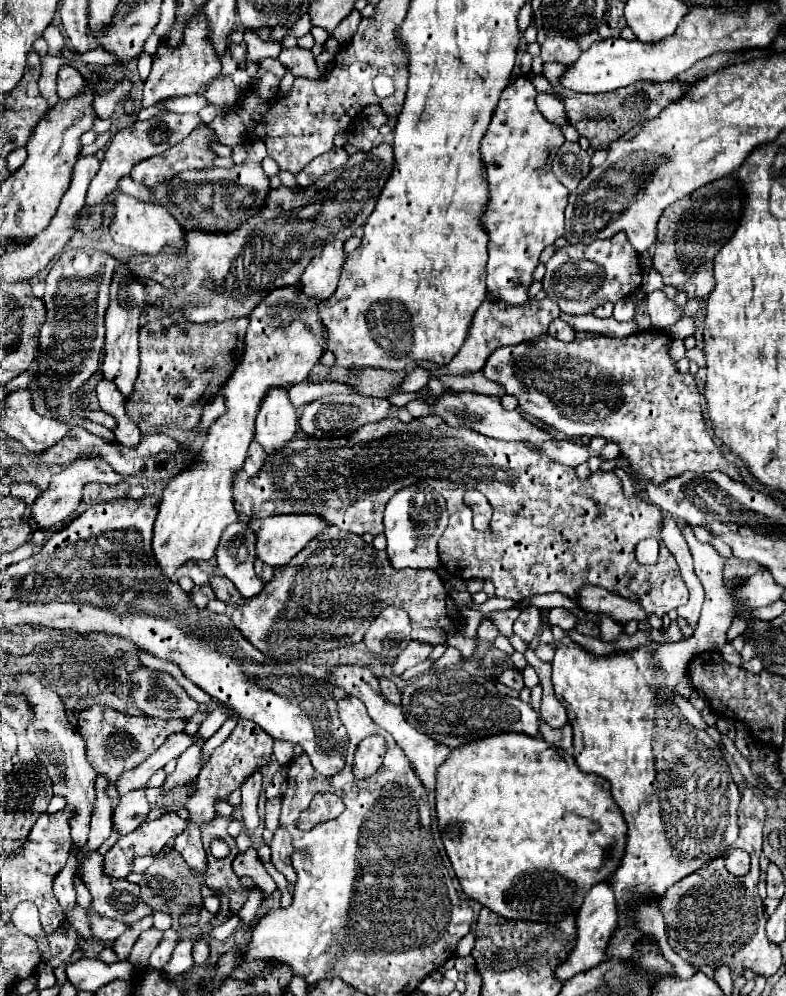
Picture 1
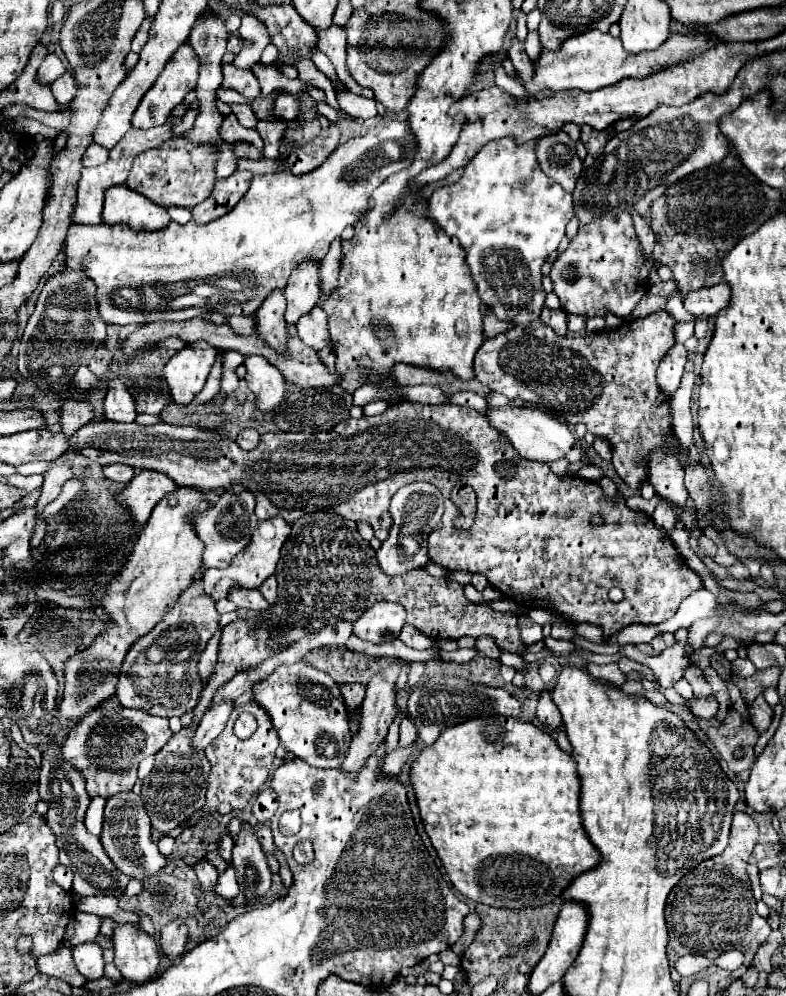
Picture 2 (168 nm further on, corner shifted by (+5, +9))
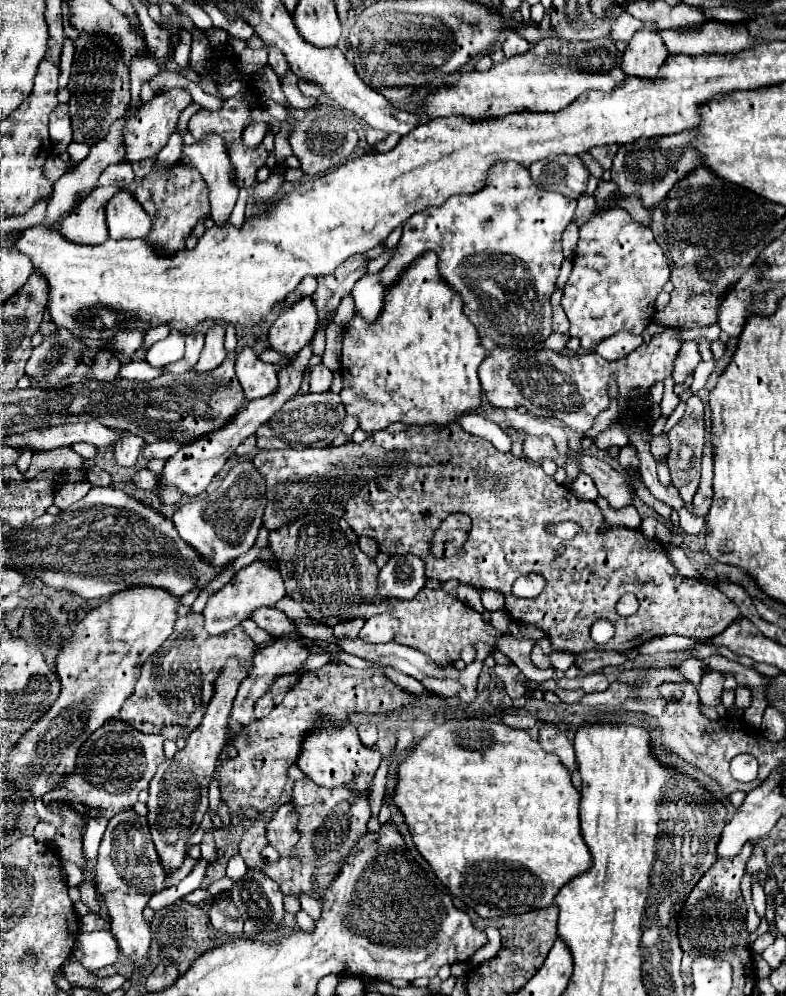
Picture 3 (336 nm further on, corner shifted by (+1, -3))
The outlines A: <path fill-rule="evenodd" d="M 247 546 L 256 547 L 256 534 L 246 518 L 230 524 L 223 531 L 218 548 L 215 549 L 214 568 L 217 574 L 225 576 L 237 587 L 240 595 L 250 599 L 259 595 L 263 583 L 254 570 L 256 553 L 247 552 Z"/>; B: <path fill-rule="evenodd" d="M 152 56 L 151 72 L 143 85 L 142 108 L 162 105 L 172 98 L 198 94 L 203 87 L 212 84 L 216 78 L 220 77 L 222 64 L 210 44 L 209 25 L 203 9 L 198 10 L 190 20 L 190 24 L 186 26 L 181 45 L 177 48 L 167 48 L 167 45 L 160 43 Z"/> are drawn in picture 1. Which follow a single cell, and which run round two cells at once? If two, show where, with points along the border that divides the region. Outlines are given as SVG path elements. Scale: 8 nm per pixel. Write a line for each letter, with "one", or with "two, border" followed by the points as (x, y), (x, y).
A: one
B: one

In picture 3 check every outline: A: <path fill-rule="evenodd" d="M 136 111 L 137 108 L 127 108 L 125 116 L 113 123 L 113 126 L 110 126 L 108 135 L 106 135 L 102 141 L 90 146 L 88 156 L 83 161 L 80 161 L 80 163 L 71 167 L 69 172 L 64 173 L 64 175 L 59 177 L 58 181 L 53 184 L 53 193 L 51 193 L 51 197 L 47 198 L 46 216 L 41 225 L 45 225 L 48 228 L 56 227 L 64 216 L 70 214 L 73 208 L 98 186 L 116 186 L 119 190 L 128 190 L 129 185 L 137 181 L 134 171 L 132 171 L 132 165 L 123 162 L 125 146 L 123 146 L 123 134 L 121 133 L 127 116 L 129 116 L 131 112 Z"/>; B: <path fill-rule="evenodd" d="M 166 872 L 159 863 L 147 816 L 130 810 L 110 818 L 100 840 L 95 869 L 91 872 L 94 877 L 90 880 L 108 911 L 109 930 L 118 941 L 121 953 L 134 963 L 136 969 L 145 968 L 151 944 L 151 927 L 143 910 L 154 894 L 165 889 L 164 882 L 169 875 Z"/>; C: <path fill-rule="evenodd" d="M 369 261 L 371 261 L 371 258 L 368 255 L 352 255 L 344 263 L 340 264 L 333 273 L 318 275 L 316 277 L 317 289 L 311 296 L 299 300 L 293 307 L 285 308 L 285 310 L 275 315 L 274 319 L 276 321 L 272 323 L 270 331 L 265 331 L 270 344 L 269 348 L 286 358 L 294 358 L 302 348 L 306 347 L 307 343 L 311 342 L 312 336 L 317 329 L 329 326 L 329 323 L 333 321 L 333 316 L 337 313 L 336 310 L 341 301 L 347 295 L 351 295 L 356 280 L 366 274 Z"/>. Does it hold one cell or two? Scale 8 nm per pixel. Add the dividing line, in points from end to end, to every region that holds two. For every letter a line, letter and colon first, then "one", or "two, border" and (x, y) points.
A: two, border (123, 162), (110, 164), (98, 176), (96, 182), (98, 185)
B: one
C: two, border (311, 296), (310, 300), (317, 312), (315, 330)

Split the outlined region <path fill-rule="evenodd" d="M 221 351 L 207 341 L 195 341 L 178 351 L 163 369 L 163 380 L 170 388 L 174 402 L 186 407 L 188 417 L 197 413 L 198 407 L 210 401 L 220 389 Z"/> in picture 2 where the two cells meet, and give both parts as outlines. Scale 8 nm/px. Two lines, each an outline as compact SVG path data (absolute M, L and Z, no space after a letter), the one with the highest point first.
M195 341L187 344L184 349L178 351L163 369L163 380L170 388L171 397L180 405L190 406L194 398L201 394L206 381L209 379L213 365L221 351L212 347L207 341Z
M217 356L216 362L213 365L213 370L211 370L209 379L206 381L205 386L202 389L201 394L194 398L193 403L190 403L190 406L185 406L185 413L188 417L197 413L198 407L206 402L210 401L220 389L221 381L221 356Z

